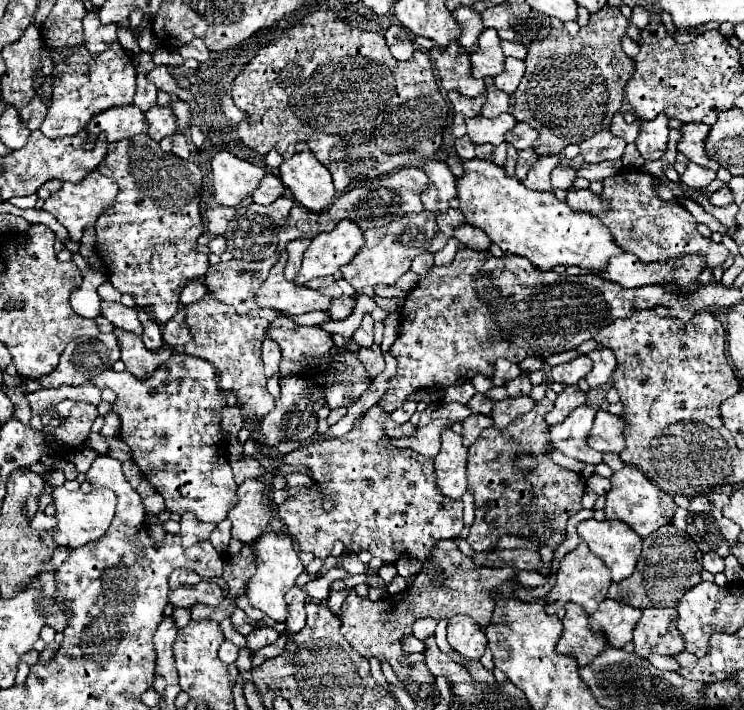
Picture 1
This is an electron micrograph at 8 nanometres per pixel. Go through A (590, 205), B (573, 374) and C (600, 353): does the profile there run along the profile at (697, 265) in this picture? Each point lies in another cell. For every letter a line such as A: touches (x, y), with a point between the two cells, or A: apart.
A: touches (669, 258)
B: apart
C: apart

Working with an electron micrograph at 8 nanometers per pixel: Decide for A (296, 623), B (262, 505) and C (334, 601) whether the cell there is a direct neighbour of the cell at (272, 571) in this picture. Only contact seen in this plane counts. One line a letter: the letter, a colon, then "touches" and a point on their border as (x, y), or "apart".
A: touches (286, 602)
B: touches (260, 535)
C: apart

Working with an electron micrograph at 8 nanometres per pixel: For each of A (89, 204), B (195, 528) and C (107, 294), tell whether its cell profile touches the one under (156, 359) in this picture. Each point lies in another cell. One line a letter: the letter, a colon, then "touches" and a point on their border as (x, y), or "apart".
A: apart
B: apart
C: apart

